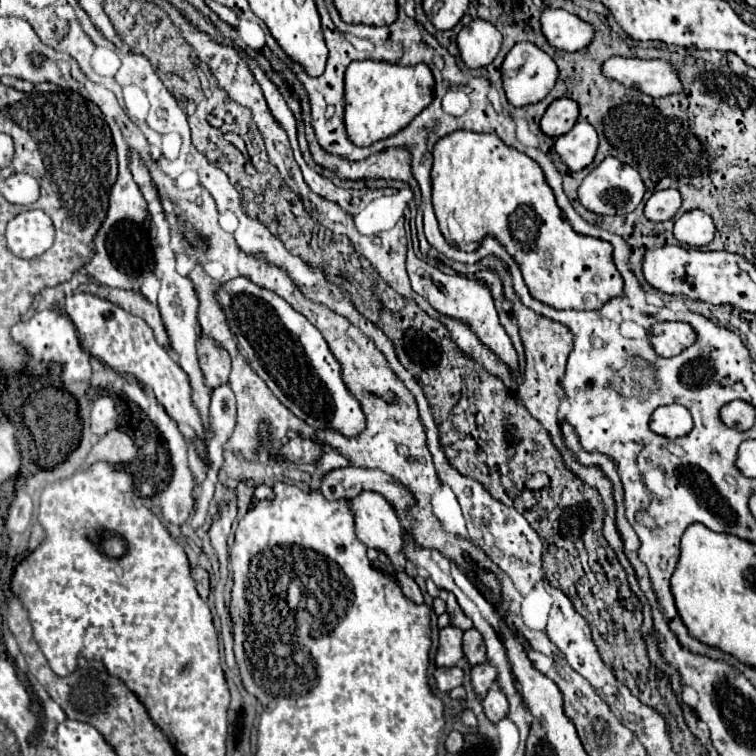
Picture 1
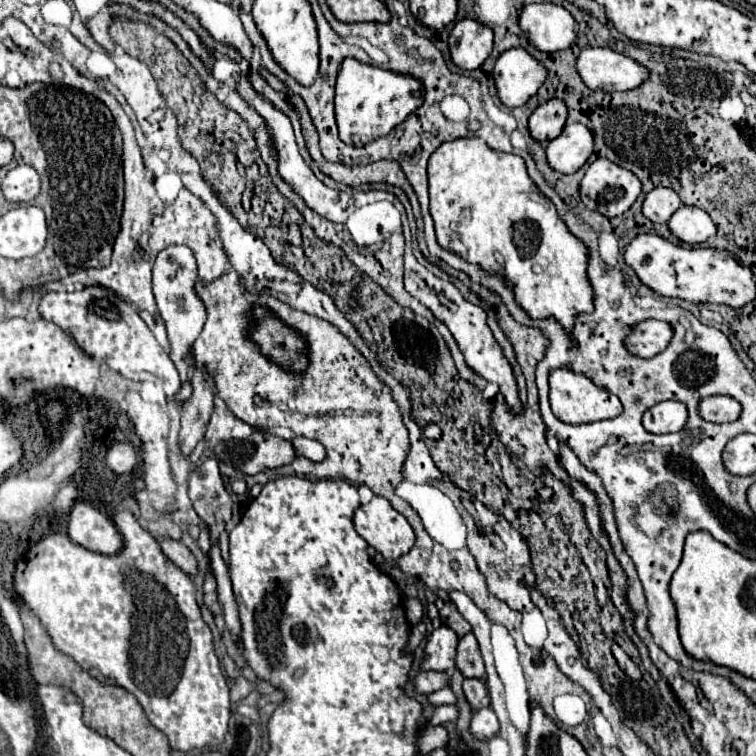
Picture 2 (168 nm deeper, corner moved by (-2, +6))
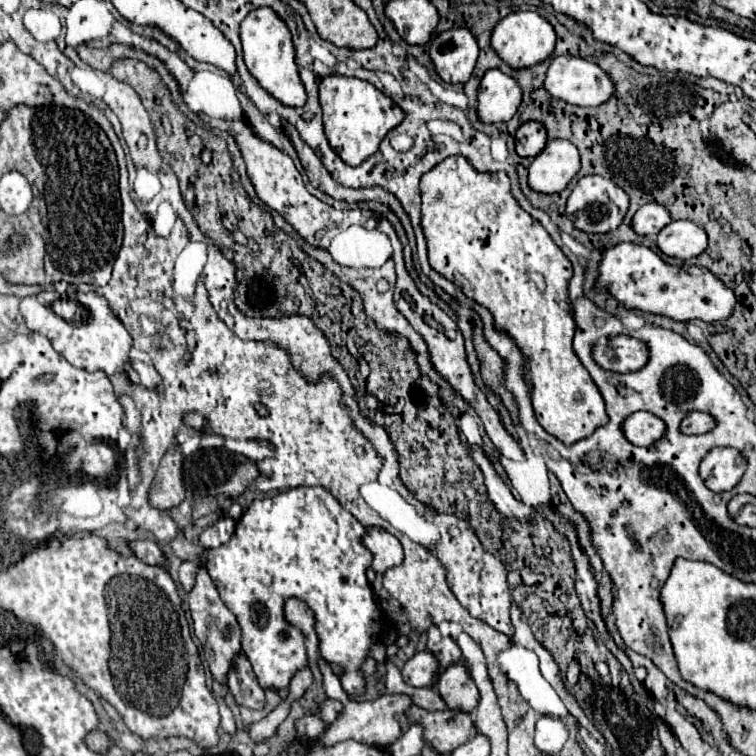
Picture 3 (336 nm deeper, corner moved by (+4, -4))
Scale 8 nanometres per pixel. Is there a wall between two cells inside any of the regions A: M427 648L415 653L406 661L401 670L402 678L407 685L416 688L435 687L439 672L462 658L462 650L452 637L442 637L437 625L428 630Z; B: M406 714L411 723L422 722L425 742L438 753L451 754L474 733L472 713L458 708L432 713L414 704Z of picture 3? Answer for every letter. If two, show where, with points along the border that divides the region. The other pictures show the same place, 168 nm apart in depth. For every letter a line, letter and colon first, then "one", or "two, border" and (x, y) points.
A: two, border (426, 648), (439, 660), (440, 671)
B: one

